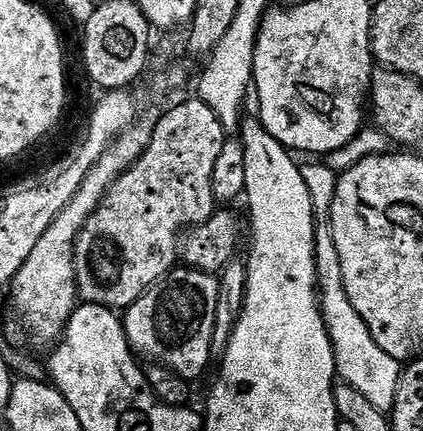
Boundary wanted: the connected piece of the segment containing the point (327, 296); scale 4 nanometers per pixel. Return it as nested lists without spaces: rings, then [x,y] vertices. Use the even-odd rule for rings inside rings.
[[[346,272],[332,278],[318,276],[313,281],[312,289],[322,321],[325,323],[325,330],[333,345],[337,377],[345,385],[362,394],[376,411],[381,414],[392,412],[402,372],[397,369],[388,375],[382,373],[384,367],[389,366],[389,359],[372,338],[364,318],[360,317],[362,312],[358,313],[358,304],[350,300],[350,288],[346,288]]]

